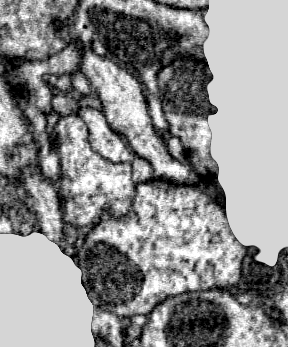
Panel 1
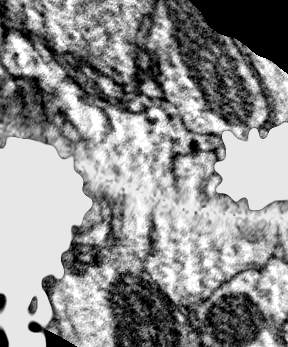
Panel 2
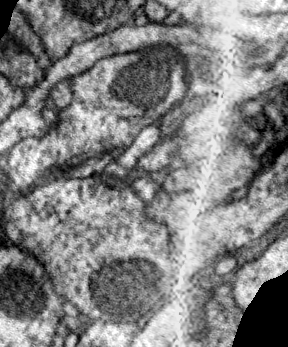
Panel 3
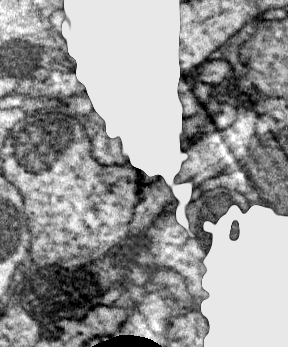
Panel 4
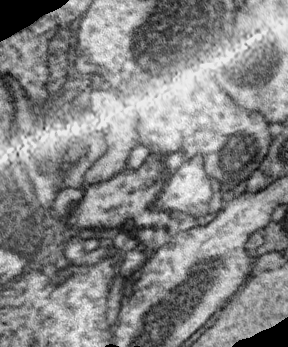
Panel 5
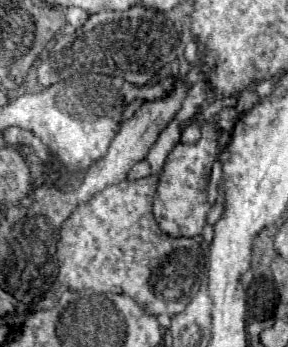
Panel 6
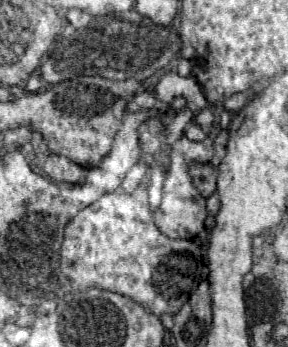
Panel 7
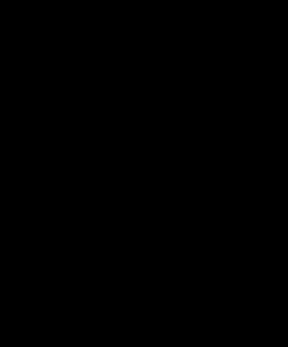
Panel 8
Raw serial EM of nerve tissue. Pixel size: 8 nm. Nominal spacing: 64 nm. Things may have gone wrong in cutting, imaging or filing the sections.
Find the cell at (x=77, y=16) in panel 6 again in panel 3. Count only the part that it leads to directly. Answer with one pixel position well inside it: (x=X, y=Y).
(x=156, y=12)

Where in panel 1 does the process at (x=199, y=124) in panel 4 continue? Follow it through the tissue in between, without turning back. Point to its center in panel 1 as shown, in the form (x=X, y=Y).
(x=106, y=144)

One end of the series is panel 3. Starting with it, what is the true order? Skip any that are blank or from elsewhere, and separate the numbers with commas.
3, 1, 4, 6, 7, 5, 2

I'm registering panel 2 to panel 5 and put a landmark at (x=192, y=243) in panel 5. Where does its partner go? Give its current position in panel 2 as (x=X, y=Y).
(x=206, y=120)

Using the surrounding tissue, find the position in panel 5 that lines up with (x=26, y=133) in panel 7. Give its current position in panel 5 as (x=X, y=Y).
(x=60, y=87)

